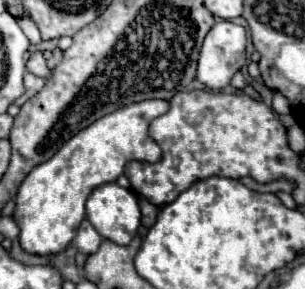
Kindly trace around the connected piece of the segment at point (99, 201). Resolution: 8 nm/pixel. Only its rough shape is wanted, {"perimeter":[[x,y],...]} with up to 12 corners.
{"perimeter":[[116,182],[86,200],[102,238],[126,246],[140,226],[138,198]]}

